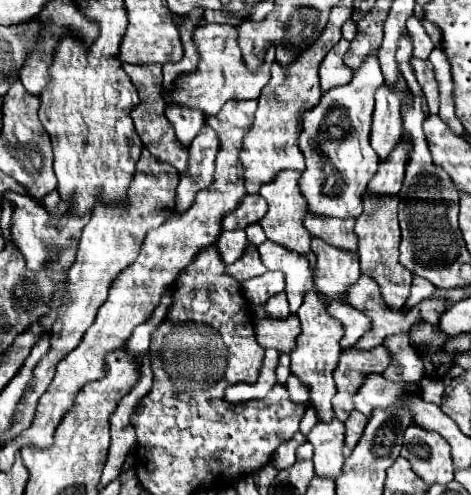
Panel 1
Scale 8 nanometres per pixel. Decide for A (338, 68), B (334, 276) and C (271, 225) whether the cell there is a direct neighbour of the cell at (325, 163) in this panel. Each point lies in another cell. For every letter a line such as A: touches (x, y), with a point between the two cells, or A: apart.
A: touches (341, 85)
B: apart
C: touches (301, 192)

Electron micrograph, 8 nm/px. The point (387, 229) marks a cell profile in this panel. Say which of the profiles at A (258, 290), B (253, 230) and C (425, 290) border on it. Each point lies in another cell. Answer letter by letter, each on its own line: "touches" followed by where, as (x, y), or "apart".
A: apart
B: apart
C: touches (409, 294)

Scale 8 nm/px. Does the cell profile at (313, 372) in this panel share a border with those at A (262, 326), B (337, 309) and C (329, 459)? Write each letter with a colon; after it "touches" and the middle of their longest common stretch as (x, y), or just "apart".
A: touches (297, 333)
B: touches (342, 329)
C: touches (326, 422)

